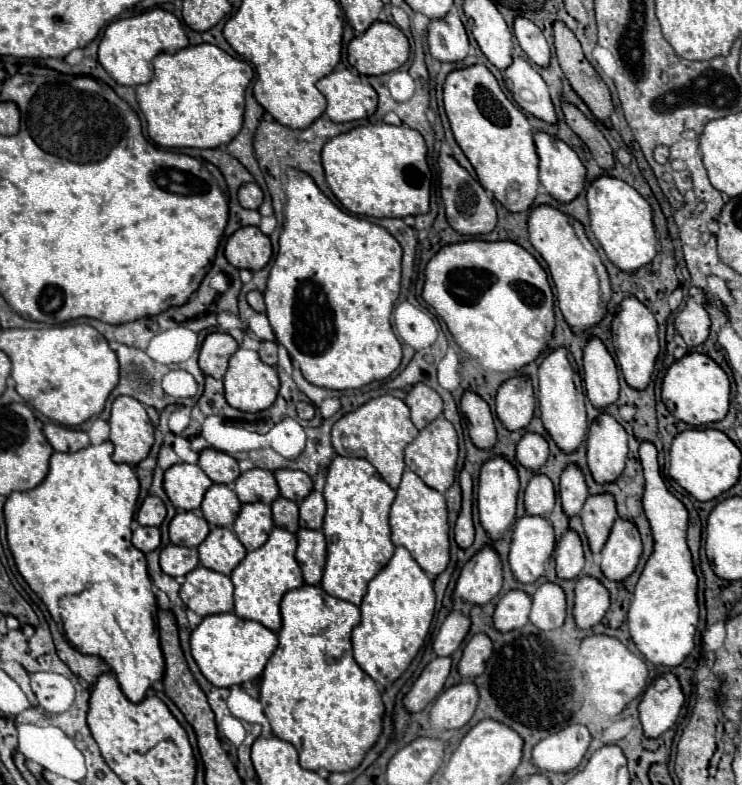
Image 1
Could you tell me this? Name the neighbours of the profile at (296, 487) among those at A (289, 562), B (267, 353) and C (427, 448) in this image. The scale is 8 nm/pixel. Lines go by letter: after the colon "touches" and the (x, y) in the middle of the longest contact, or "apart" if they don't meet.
A: apart
B: apart
C: apart

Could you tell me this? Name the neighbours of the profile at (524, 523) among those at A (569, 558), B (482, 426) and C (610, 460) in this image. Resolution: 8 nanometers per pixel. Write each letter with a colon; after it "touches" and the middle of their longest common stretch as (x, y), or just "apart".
A: touches (554, 548)
B: apart
C: apart

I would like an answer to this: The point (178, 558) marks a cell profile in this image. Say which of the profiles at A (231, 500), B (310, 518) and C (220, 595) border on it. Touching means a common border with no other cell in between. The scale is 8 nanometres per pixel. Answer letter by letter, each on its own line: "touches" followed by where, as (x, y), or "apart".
A: apart
B: apart
C: touches (191, 571)

